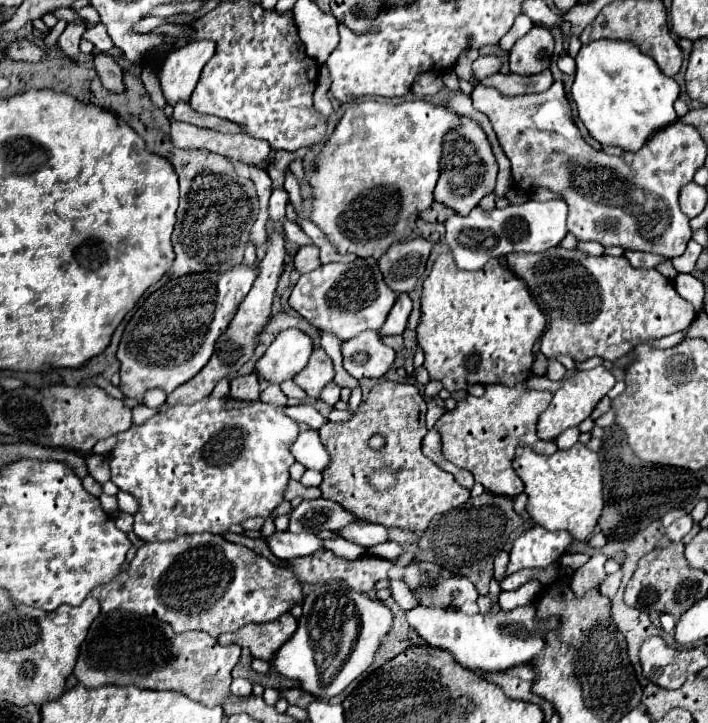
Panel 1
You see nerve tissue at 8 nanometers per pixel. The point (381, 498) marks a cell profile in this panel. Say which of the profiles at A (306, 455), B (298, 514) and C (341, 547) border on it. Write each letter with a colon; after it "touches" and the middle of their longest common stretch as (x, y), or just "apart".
A: touches (326, 450)
B: touches (342, 506)
C: apart

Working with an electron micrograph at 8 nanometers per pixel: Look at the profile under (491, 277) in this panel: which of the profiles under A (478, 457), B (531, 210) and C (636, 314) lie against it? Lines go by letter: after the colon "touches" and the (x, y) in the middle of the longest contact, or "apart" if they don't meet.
A: touches (504, 385)
B: touches (471, 270)
C: touches (531, 297)

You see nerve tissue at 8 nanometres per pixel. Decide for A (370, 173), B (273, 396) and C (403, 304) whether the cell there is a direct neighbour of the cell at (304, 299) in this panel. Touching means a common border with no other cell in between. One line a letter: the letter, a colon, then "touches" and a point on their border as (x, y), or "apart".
A: touches (368, 257)
B: apart
C: touches (389, 312)

